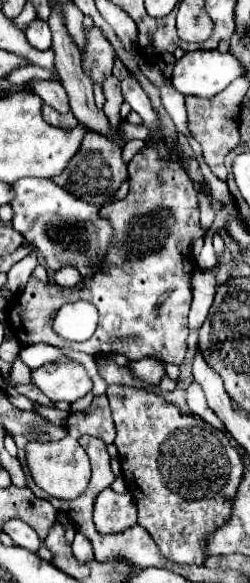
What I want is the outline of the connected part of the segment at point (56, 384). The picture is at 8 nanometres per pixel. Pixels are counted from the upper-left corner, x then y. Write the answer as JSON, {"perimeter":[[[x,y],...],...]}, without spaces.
{"perimeter":[[[70,359],[46,363],[38,369],[32,369],[32,383],[52,401],[68,403],[74,403],[92,389],[92,381],[86,375],[84,367]]]}

